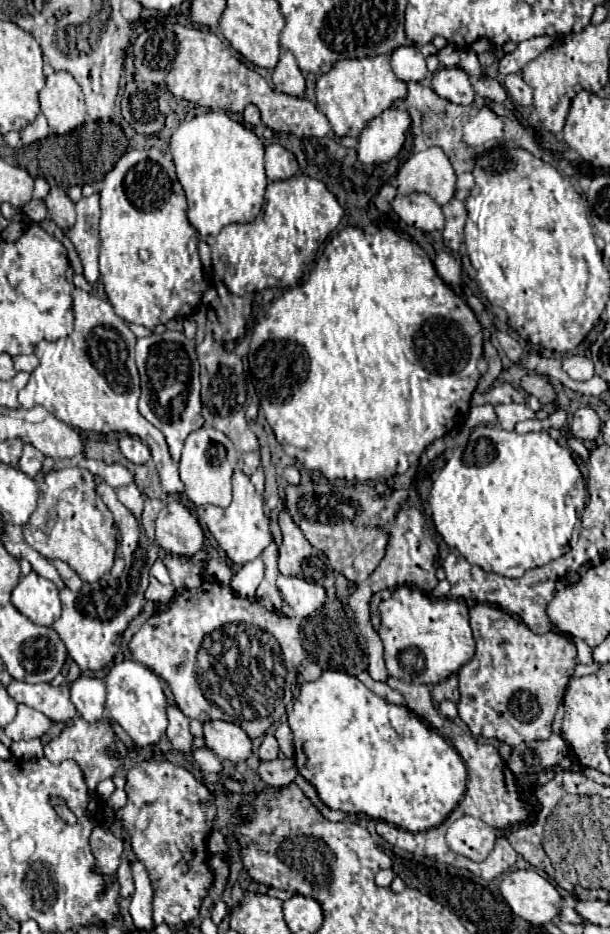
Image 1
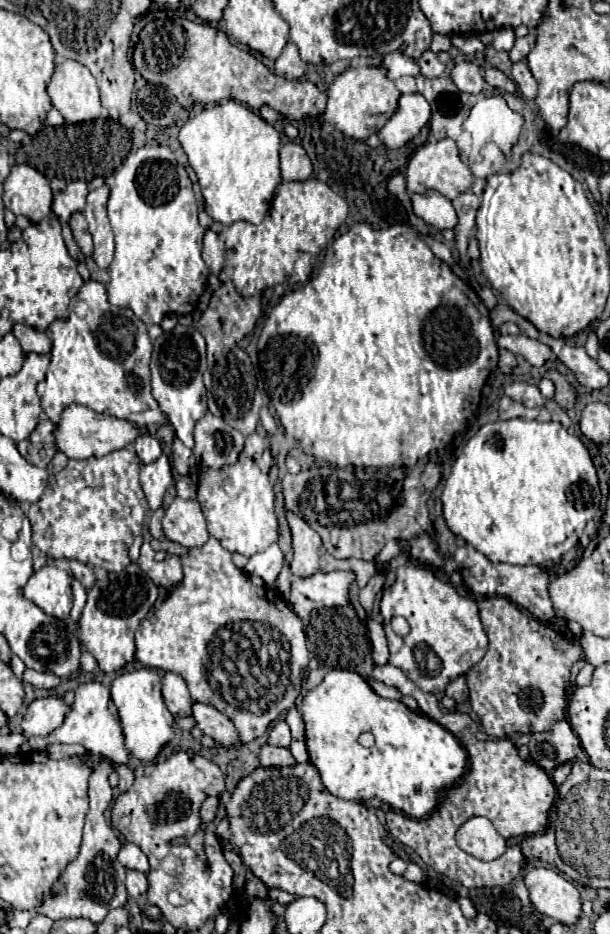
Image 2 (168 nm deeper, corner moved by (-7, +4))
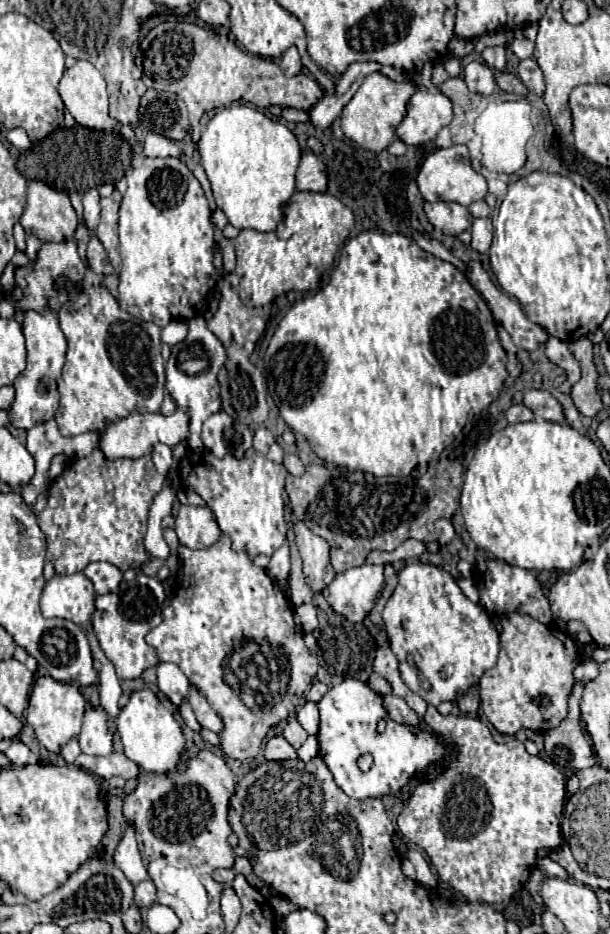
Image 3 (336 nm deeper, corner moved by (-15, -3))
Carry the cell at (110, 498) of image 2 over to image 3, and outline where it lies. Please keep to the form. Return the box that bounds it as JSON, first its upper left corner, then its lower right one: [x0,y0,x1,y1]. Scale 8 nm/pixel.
[38,448,166,574]

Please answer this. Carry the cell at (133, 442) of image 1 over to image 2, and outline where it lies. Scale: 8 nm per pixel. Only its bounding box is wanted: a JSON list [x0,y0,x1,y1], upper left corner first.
[134,435,162,463]

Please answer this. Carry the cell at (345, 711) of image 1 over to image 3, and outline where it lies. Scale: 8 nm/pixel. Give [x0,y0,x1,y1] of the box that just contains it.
[318,678,448,800]

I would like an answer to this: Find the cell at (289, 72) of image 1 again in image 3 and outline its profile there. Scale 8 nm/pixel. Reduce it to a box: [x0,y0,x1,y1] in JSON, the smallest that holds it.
[280,46,302,76]

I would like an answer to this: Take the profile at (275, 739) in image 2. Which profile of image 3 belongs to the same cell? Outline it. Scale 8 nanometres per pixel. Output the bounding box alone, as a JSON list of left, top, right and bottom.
[282,718,306,748]

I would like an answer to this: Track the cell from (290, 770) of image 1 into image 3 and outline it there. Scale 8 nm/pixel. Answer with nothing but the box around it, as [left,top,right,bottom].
[266,736,296,760]

